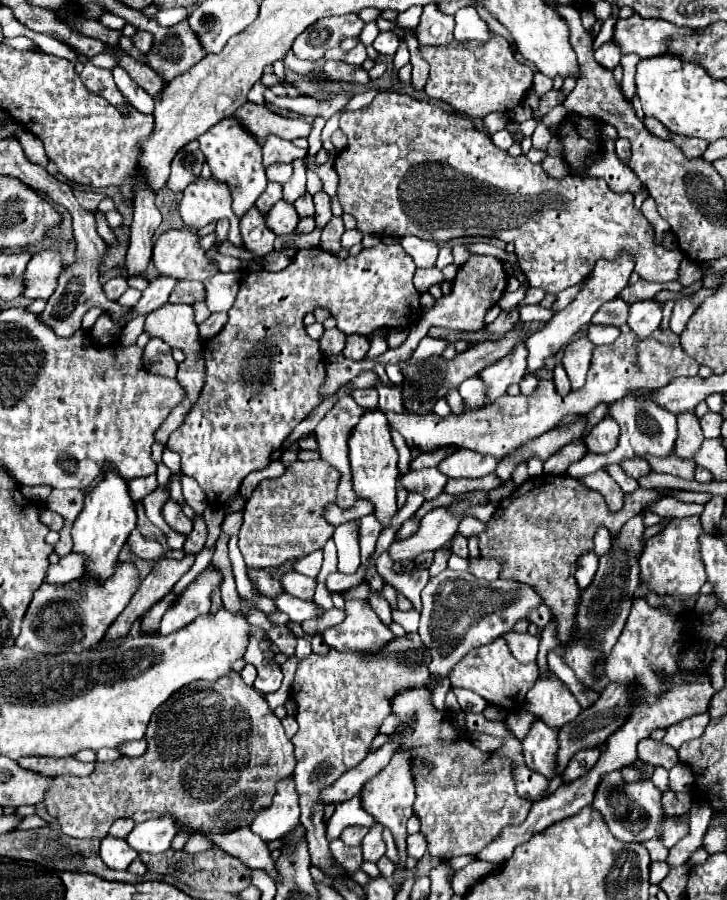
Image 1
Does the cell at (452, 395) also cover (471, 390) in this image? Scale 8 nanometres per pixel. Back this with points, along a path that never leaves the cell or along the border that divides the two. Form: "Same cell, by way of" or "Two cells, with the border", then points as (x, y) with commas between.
Two cells, with the border (459, 389), (459, 394), (461, 394), (461, 396), (463, 397), (464, 407), (466, 411)

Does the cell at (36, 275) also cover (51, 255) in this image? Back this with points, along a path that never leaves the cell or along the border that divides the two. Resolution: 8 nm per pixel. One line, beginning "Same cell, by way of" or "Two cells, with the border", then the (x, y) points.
Same cell, by way of (45, 265)

